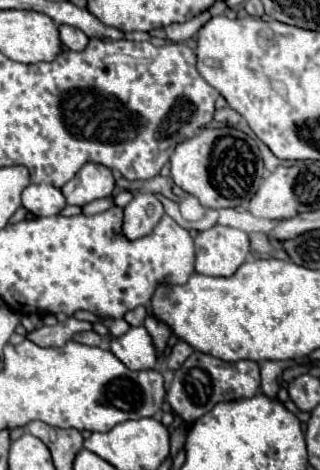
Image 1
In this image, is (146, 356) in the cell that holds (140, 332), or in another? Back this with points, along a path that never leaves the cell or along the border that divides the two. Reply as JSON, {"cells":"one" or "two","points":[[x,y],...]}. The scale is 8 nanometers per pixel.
{"cells":"one","points":[[138,346]]}

